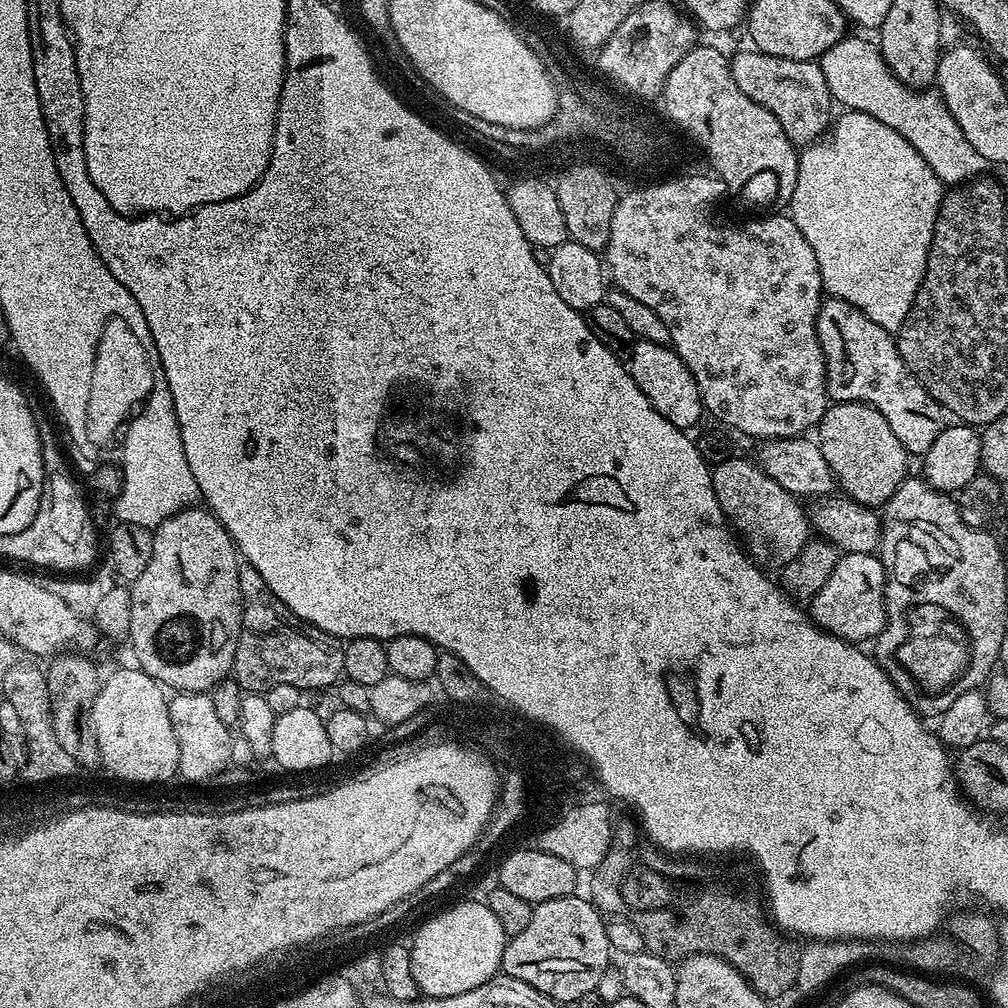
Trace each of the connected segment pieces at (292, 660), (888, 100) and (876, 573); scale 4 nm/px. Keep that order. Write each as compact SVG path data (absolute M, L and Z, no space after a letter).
M247 566L238 574L244 617L231 675L245 693L267 692L270 686L298 686L302 690L331 688L344 676L344 644L336 636L300 620L262 582L262 574Z
M846 34L819 56L818 63L832 99L841 109L870 114L870 118L878 118L878 122L890 126L890 130L898 130L898 134L926 158L926 166L934 170L945 186L959 186L983 173L980 171L986 168L986 162L982 154L970 146L939 91L907 88L901 80L894 78L873 41L871 44L860 36Z
M843 553L837 559L826 586L810 601L810 615L813 624L823 632L829 632L849 642L875 641L886 622L886 602L884 601L884 563L879 555Z

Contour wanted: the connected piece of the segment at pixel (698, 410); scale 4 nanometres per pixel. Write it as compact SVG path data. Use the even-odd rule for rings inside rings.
M636 340L632 351L627 353L626 363L634 382L638 382L638 390L642 390L646 398L650 398L650 406L654 406L654 410L658 410L658 414L662 414L666 422L674 422L674 426L692 430L700 416L705 415L698 382L694 382L694 374L686 366L686 362L682 362L675 348L649 340Z

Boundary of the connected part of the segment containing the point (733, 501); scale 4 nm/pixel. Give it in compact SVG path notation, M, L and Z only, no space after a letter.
M730 458L726 462L715 465L712 468L712 489L718 498L718 506L724 511L725 517L730 521L735 535L742 541L743 547L749 556L761 566L776 564L783 566L792 561L806 545L810 539L810 520L806 515L799 499L791 496L770 474L766 474L760 469L759 463L748 460L736 460Z

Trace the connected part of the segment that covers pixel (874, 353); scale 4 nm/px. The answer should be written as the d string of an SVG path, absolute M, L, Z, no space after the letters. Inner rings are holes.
M825 299L816 319L818 342L826 362L828 395L833 401L845 404L869 404L894 430L898 442L913 457L923 457L934 446L934 438L946 426L941 401L936 400L914 378L912 371L902 362L896 337L878 322L870 322L862 310L850 306L845 300Z

